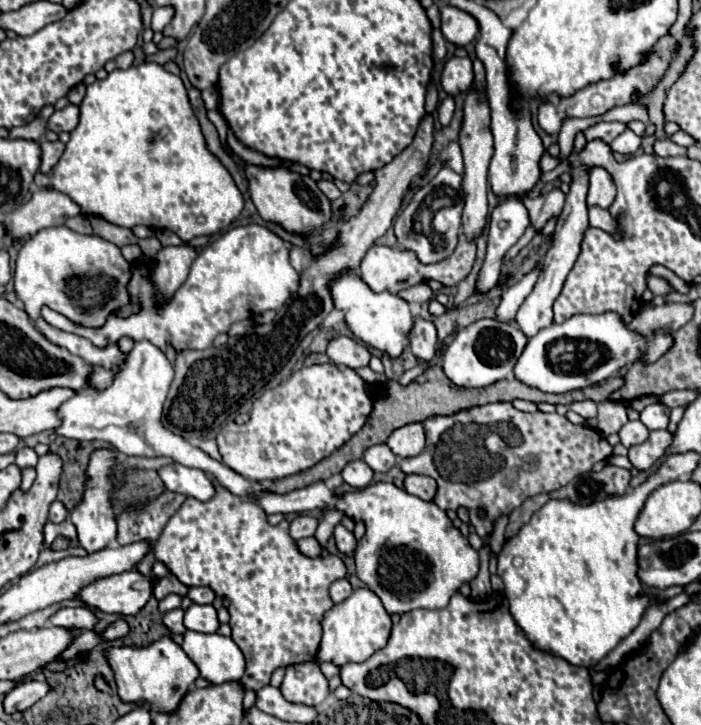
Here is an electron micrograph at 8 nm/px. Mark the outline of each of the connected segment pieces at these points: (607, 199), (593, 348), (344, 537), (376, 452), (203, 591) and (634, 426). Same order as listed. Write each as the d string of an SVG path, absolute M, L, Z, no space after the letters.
M592 168L590 180L588 180L588 206L600 206L604 210L610 208L610 204L616 198L616 186L612 176L604 168Z
M606 312L600 316L572 316L564 324L552 324L542 328L514 366L514 374L520 382L538 388L542 392L570 392L576 388L594 386L634 360L654 362L672 346L672 338L662 332L654 332L652 338L642 338L622 324L620 316Z
M338 524L334 528L334 538L336 538L336 546L338 546L338 550L342 554L354 556L354 552L356 552L356 538L354 538L352 532L348 532L342 524Z
M376 444L364 452L364 462L374 472L388 472L396 464L396 454L386 444Z
M200 586L200 588L190 588L188 592L188 598L196 604L212 604L216 600L216 592L212 588L206 588L206 586Z
M638 420L638 422L626 422L620 430L620 440L626 448L630 446L636 446L636 444L642 444L646 442L650 436L650 430Z

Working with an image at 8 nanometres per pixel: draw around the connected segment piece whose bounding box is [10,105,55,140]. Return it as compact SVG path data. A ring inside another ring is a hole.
M46 105L41 112L28 124L16 126L10 130L10 138L26 138L26 140L40 140L42 134L46 132L46 122L54 113L53 105ZM44 120L46 122L44 122Z

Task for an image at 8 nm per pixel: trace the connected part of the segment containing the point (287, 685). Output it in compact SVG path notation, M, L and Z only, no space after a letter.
M310 660L288 666L280 690L288 702L314 706L328 696L328 680L322 676L320 666Z

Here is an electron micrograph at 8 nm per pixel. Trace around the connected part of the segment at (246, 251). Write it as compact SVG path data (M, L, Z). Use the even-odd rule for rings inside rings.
M260 224L238 226L216 236L214 242L200 250L192 262L188 280L166 300L158 298L156 286L150 278L150 268L146 264L134 266L130 270L132 276L128 280L128 294L130 302L140 306L136 314L124 318L120 310L116 310L100 328L80 326L48 306L42 308L40 316L50 326L60 328L62 332L84 336L98 348L106 348L108 344L116 344L122 336L128 336L134 342L150 340L162 352L168 346L172 346L176 352L206 350L214 338L222 332L228 332L234 322L254 318L266 310L280 310L292 292L298 290L300 274L290 264L290 250L290 242L282 240L278 234Z

